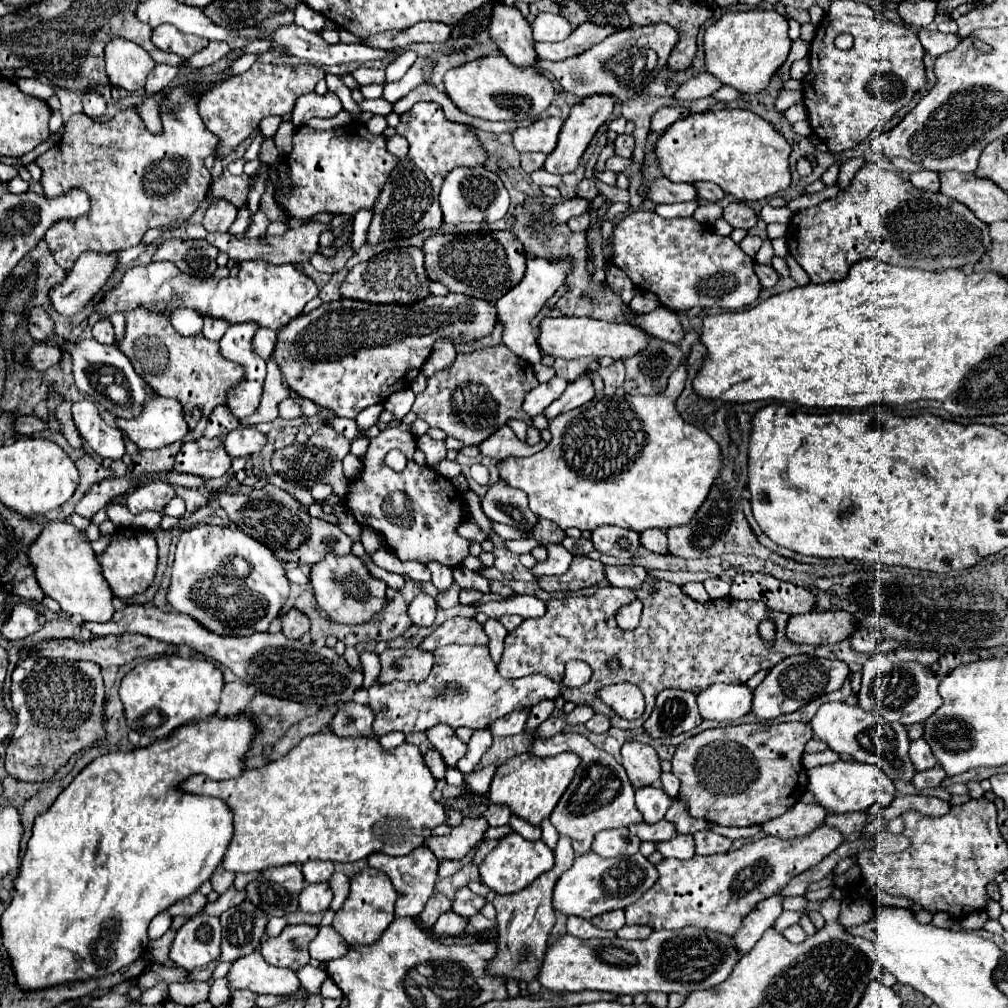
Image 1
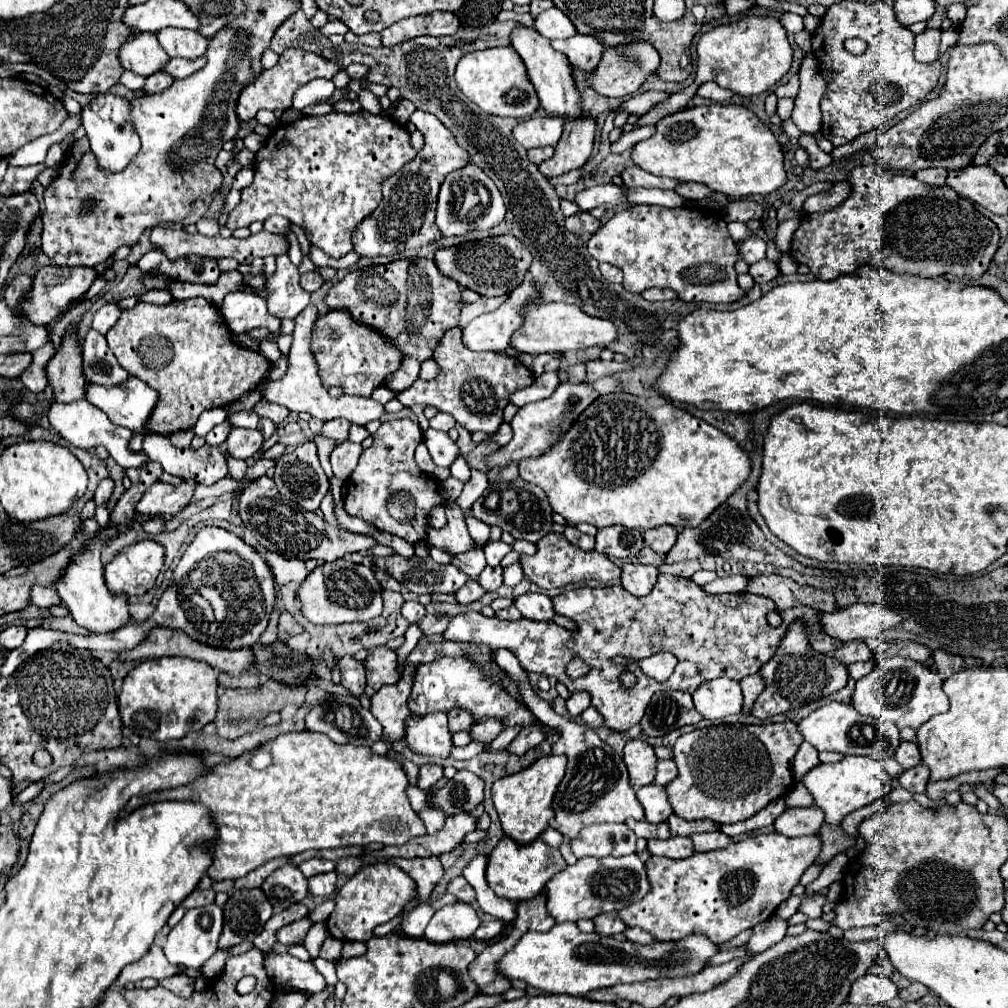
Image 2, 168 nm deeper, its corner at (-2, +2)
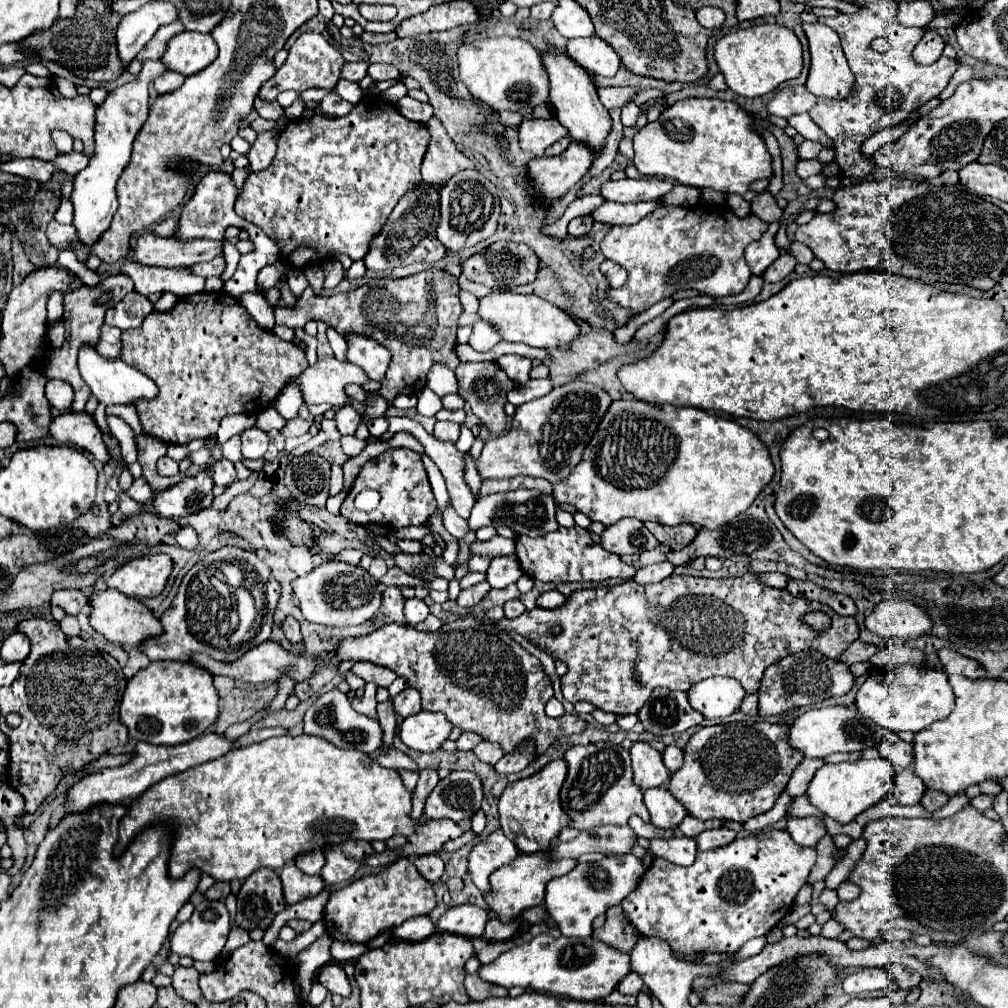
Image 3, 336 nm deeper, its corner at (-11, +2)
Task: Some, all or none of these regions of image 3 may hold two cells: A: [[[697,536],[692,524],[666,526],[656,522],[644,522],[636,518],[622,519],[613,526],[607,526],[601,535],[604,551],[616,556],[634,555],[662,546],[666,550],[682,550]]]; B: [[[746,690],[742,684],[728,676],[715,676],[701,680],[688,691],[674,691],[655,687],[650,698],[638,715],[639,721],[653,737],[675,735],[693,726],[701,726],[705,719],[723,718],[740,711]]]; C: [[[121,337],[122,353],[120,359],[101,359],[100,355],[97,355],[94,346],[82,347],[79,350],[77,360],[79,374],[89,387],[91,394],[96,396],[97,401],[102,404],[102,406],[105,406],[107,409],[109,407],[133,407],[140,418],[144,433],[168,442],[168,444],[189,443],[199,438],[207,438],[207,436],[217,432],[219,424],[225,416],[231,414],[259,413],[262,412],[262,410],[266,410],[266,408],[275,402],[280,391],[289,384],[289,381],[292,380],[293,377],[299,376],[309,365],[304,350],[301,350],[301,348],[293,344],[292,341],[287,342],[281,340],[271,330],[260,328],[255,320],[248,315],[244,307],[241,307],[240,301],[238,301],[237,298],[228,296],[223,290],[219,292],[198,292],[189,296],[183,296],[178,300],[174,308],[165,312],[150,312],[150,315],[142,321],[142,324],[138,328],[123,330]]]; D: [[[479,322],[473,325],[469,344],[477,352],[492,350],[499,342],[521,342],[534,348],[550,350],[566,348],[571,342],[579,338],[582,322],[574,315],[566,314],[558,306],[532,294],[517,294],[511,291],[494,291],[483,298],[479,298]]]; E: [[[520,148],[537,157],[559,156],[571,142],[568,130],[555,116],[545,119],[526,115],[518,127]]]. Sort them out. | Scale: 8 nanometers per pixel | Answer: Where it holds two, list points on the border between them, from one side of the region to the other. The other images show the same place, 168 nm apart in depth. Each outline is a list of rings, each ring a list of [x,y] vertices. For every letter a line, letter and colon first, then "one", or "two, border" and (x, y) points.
A: two, border (643, 523), (651, 534), (660, 545)
B: two, border (687, 691), (687, 700), (705, 718)
C: two, border (120, 359), (144, 373), (158, 390), (153, 399), (141, 399), (134, 407)
D: two, border (481, 319), (488, 321), (503, 338)
E: two, border (568, 137), (552, 143), (543, 152), (543, 156)

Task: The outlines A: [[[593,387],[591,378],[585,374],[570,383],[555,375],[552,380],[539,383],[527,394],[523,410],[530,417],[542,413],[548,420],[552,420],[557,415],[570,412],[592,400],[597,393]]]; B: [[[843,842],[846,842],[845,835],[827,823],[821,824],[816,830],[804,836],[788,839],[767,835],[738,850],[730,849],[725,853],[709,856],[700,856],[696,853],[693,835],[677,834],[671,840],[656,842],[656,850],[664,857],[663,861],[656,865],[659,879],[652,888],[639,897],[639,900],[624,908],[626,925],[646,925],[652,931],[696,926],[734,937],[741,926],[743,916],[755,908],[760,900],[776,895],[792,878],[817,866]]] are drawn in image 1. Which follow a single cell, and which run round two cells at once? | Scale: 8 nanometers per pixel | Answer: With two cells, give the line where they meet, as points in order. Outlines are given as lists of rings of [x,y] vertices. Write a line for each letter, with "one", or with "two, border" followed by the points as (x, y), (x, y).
A: two, border (568, 383), (562, 393), (542, 413)
B: two, border (696, 853), (687, 858), (664, 858)

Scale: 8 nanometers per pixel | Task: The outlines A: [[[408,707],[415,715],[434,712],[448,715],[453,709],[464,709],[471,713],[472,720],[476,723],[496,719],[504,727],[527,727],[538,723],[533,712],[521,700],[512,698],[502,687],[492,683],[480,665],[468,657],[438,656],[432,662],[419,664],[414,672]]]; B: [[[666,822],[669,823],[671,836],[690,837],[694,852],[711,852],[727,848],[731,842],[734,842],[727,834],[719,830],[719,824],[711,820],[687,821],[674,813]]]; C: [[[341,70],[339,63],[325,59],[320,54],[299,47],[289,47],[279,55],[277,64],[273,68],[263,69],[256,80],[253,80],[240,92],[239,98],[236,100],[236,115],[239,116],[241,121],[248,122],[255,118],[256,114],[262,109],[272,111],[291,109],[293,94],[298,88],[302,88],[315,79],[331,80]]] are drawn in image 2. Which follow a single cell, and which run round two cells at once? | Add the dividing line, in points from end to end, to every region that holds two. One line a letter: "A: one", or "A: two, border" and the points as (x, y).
A: one
B: two, border (718, 830), (701, 831), (694, 833), (690, 837)
C: one

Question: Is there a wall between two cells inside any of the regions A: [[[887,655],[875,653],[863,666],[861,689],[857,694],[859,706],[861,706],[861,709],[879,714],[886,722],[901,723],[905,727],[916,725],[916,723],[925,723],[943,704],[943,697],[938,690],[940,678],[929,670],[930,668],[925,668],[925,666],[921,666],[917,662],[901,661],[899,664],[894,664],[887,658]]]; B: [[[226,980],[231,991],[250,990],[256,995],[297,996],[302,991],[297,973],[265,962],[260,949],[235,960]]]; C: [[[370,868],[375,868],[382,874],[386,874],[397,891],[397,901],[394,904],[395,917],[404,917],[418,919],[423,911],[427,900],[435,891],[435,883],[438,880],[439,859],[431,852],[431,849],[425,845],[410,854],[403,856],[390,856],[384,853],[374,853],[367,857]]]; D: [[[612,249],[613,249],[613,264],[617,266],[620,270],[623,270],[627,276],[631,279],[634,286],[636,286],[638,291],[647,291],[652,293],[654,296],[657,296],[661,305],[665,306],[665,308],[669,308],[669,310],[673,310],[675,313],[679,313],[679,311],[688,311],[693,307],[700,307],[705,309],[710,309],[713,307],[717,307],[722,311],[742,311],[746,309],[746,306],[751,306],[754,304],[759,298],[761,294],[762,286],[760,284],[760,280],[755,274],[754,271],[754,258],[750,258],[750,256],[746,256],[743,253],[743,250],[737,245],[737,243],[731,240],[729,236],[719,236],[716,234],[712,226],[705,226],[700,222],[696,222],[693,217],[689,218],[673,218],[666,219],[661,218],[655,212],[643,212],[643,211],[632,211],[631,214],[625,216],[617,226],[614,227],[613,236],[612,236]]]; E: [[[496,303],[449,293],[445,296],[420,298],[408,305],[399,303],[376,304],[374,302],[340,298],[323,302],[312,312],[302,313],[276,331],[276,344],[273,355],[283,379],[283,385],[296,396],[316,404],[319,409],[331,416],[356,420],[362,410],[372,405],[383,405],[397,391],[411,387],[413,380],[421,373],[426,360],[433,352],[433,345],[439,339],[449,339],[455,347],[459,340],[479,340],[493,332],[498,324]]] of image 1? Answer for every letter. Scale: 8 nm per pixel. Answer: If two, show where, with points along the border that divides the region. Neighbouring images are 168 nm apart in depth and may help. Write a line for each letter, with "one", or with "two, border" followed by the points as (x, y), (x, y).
A: one
B: one
C: one
D: one
E: one

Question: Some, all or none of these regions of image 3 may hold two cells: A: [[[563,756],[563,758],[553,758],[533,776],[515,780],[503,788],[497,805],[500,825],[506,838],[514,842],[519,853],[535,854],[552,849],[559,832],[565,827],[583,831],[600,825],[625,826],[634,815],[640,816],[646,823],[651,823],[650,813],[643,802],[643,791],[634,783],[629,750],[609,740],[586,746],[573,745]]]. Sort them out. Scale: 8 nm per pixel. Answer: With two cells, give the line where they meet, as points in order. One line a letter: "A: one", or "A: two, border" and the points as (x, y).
A: two, border (564, 757), (567, 773), (559, 790), (559, 798), (561, 809), (570, 821), (569, 826)

